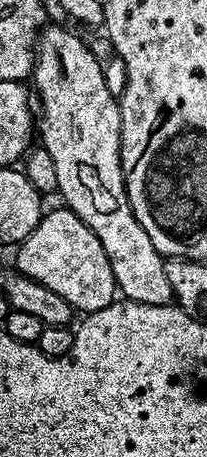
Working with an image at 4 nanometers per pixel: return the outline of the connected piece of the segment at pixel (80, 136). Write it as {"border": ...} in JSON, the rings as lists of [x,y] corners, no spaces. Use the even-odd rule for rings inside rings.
{"border":[[[53,24],[47,25],[43,29],[42,33],[38,36],[38,49],[36,51],[34,73],[32,75],[32,83],[34,82],[35,86],[33,86],[33,89],[36,91],[37,101],[38,98],[42,101],[42,110],[40,106],[40,142],[41,145],[46,147],[48,156],[52,156],[52,160],[56,164],[57,193],[59,195],[62,194],[63,200],[66,201],[63,203],[76,216],[80,216],[80,220],[84,220],[84,224],[88,224],[88,228],[92,228],[92,232],[96,232],[96,240],[100,240],[100,244],[104,244],[104,252],[108,252],[108,264],[112,264],[112,276],[114,277],[117,293],[128,302],[168,306],[175,299],[172,285],[169,284],[165,271],[164,255],[156,248],[156,244],[152,244],[152,240],[148,240],[148,232],[144,232],[140,220],[136,220],[136,216],[132,212],[132,204],[128,200],[126,177],[122,174],[122,108],[119,99],[114,98],[112,92],[108,92],[108,84],[104,84],[102,67],[103,63],[93,53],[91,47],[86,42],[82,43],[72,31],[65,30],[62,26],[53,26]]]}

